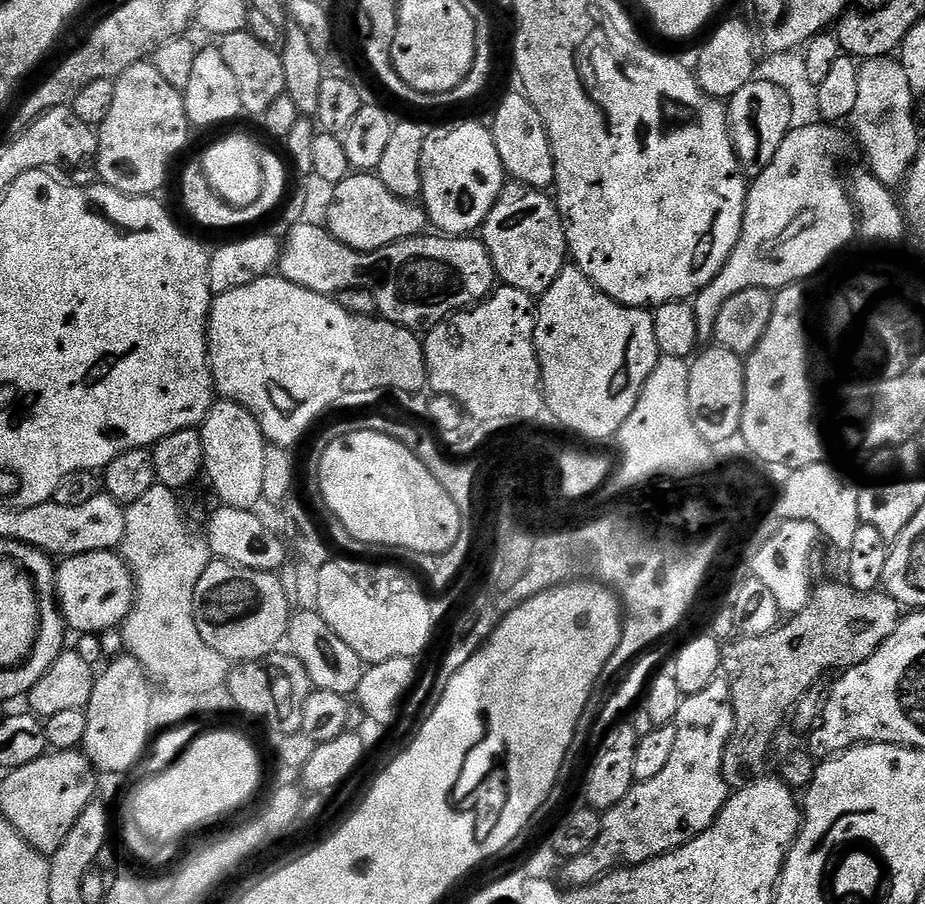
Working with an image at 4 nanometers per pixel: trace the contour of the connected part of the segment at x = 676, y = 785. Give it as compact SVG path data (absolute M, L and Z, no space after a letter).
M727 679L712 680L706 690L685 696L674 723L678 734L666 766L654 778L633 784L630 794L626 794L618 806L603 813L594 846L563 865L565 885L585 888L618 868L641 864L670 850L678 850L678 846L698 838L698 834L716 821L716 815L730 795L730 786L724 781L722 758L736 725Z

